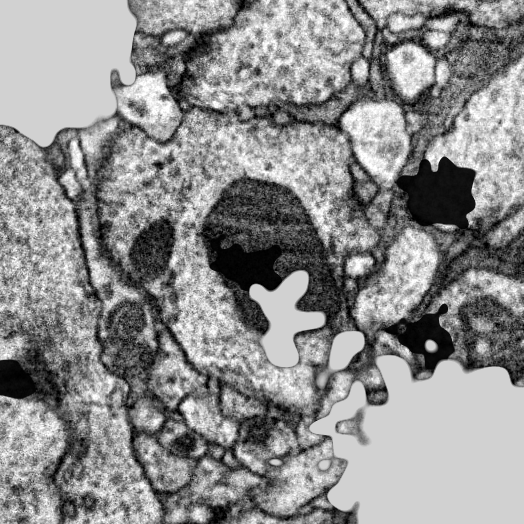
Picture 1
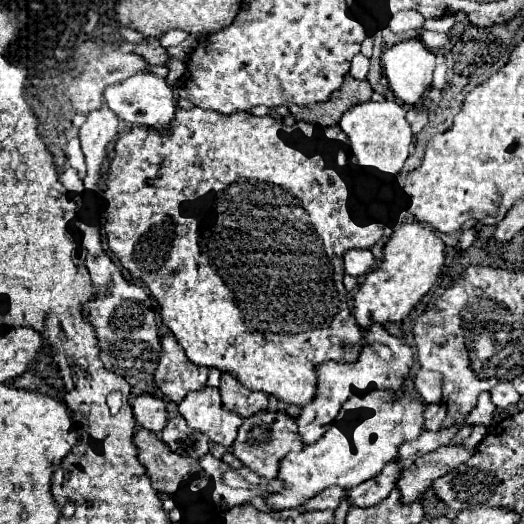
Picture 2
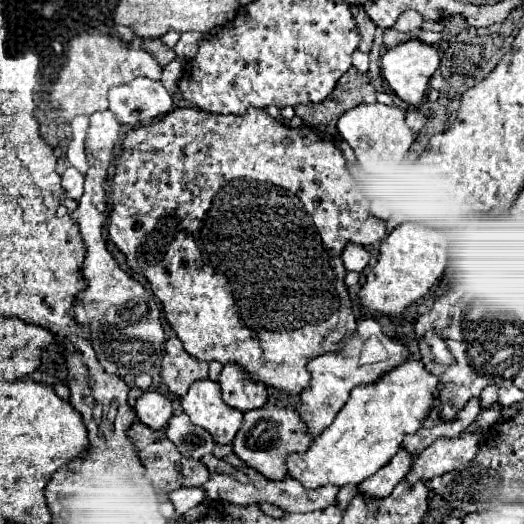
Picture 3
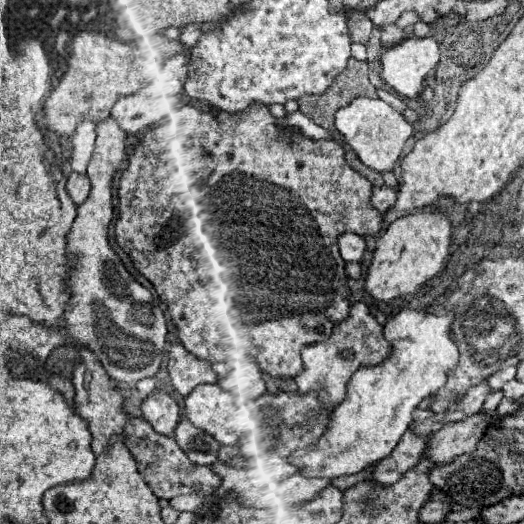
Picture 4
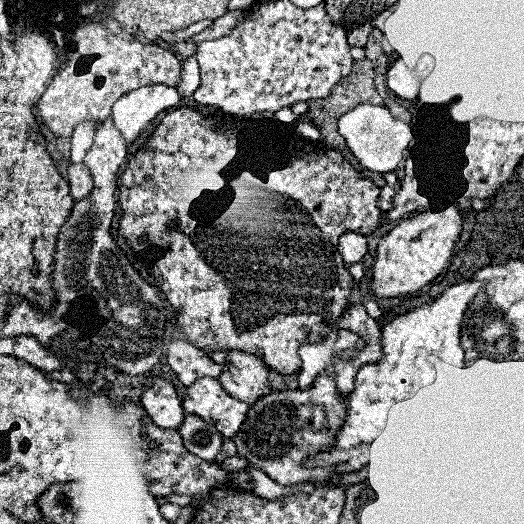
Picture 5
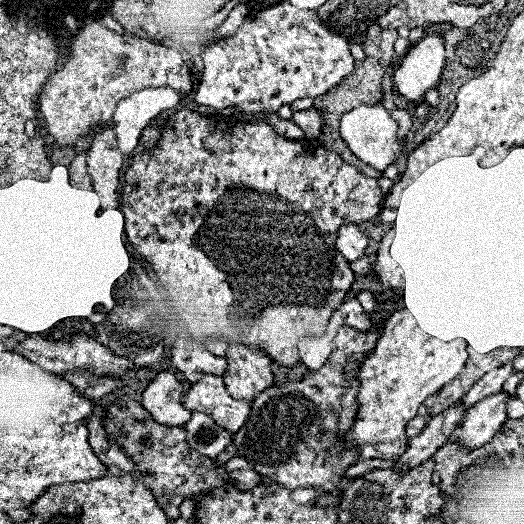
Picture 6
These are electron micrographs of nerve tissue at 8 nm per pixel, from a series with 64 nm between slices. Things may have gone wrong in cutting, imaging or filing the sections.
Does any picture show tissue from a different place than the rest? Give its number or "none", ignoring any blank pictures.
none

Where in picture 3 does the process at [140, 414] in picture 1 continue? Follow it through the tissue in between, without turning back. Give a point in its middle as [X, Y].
[153, 409]

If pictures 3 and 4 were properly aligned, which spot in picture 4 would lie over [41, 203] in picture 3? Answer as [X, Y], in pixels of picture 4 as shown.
[43, 208]

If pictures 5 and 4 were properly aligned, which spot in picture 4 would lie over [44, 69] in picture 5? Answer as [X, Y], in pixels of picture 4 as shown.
[46, 74]

